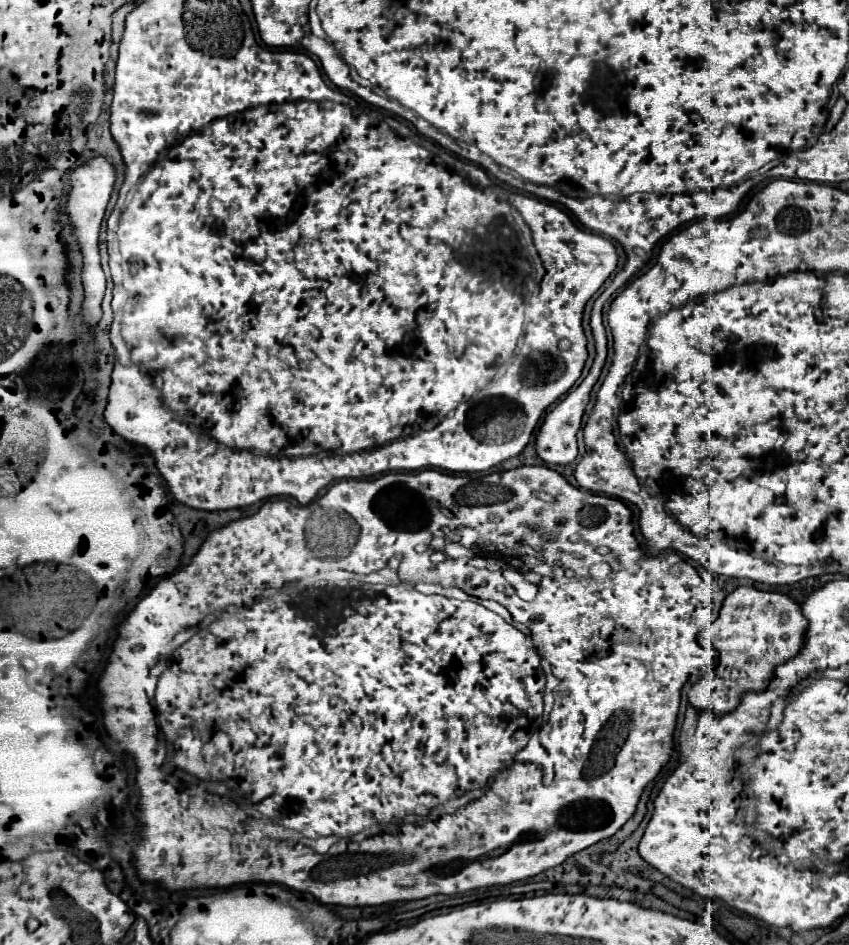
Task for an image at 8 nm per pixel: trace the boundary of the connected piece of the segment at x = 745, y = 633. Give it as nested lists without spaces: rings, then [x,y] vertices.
[[[738,587],[724,599],[716,621],[718,633],[722,633],[722,661],[718,663],[718,673],[694,683],[688,691],[688,701],[698,711],[726,715],[740,705],[744,693],[764,691],[774,677],[774,669],[800,653],[808,619],[802,615],[800,605],[788,595]]]

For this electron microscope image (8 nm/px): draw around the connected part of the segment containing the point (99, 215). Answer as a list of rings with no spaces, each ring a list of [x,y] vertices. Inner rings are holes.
[[[92,159],[86,165],[78,167],[72,173],[72,193],[68,197],[68,213],[74,225],[74,235],[78,237],[80,245],[82,245],[82,253],[84,253],[84,289],[86,289],[86,299],[84,299],[84,319],[88,325],[98,323],[98,319],[102,317],[102,309],[100,309],[100,301],[104,297],[104,289],[106,289],[106,279],[100,267],[100,255],[98,255],[98,231],[100,231],[100,223],[104,219],[104,211],[106,211],[106,203],[110,199],[112,193],[112,185],[114,185],[114,167],[110,165],[108,159]]]

